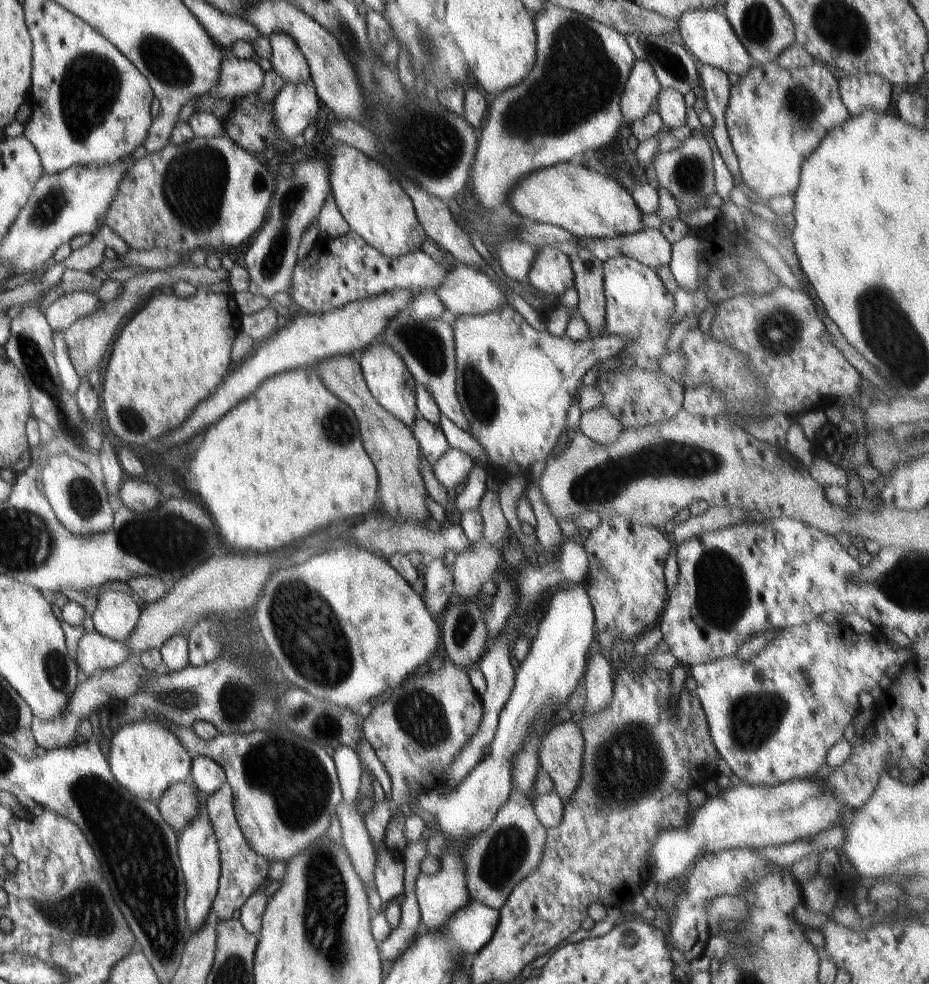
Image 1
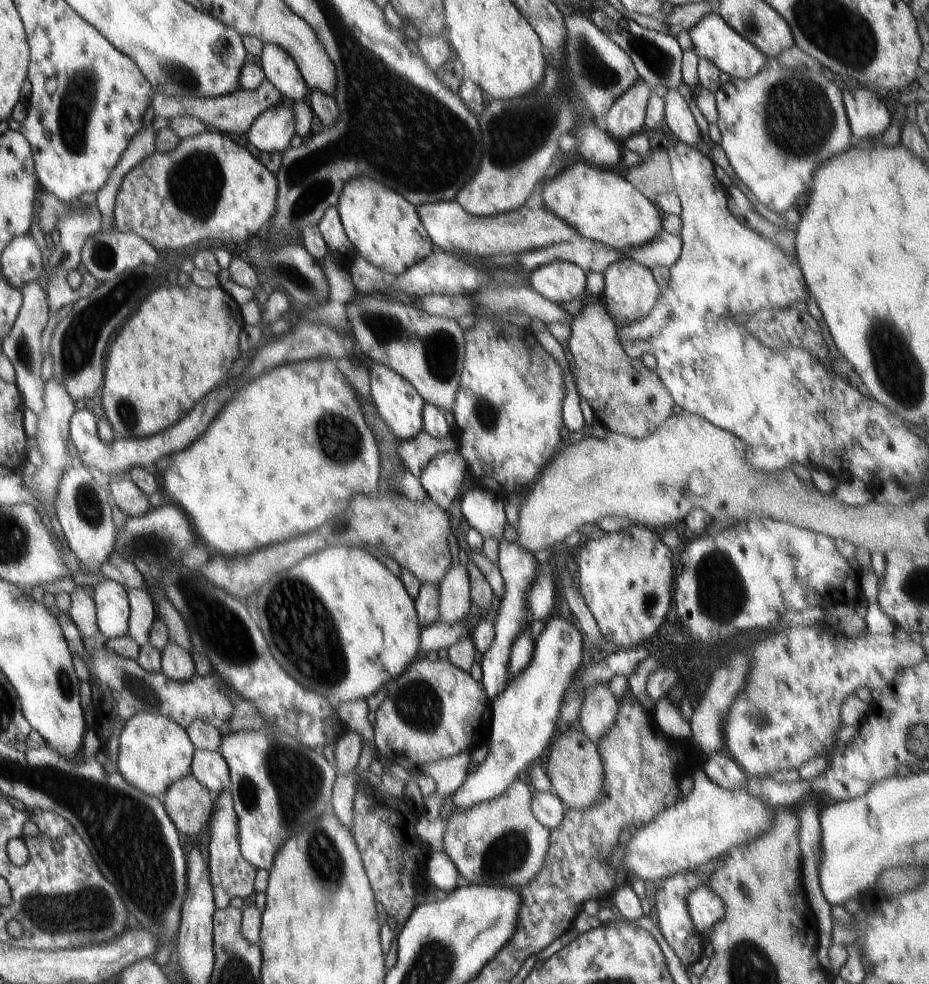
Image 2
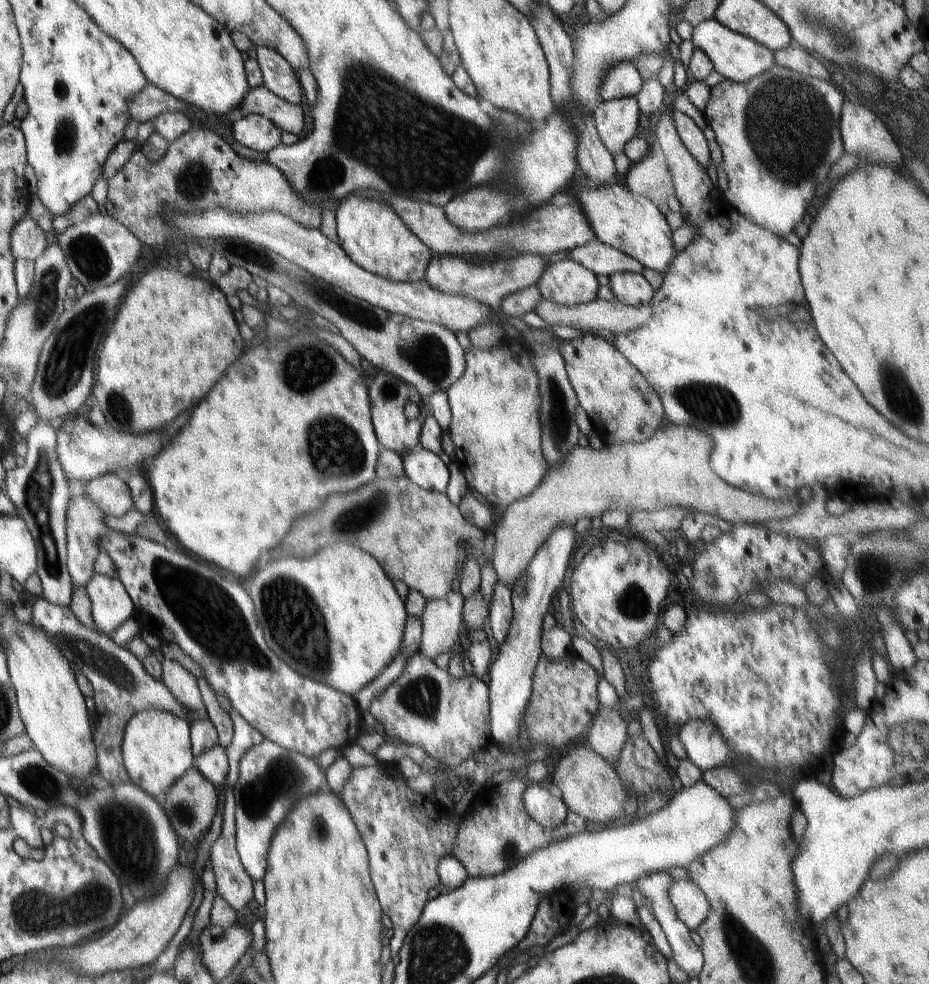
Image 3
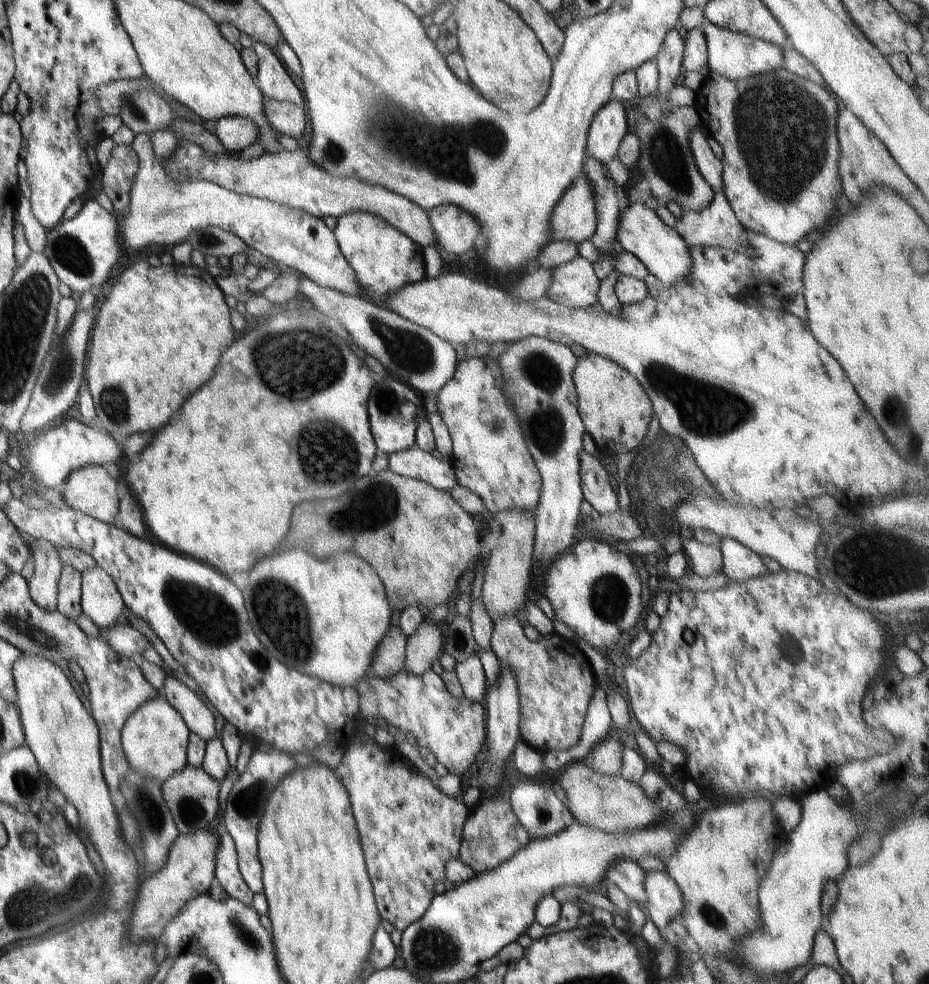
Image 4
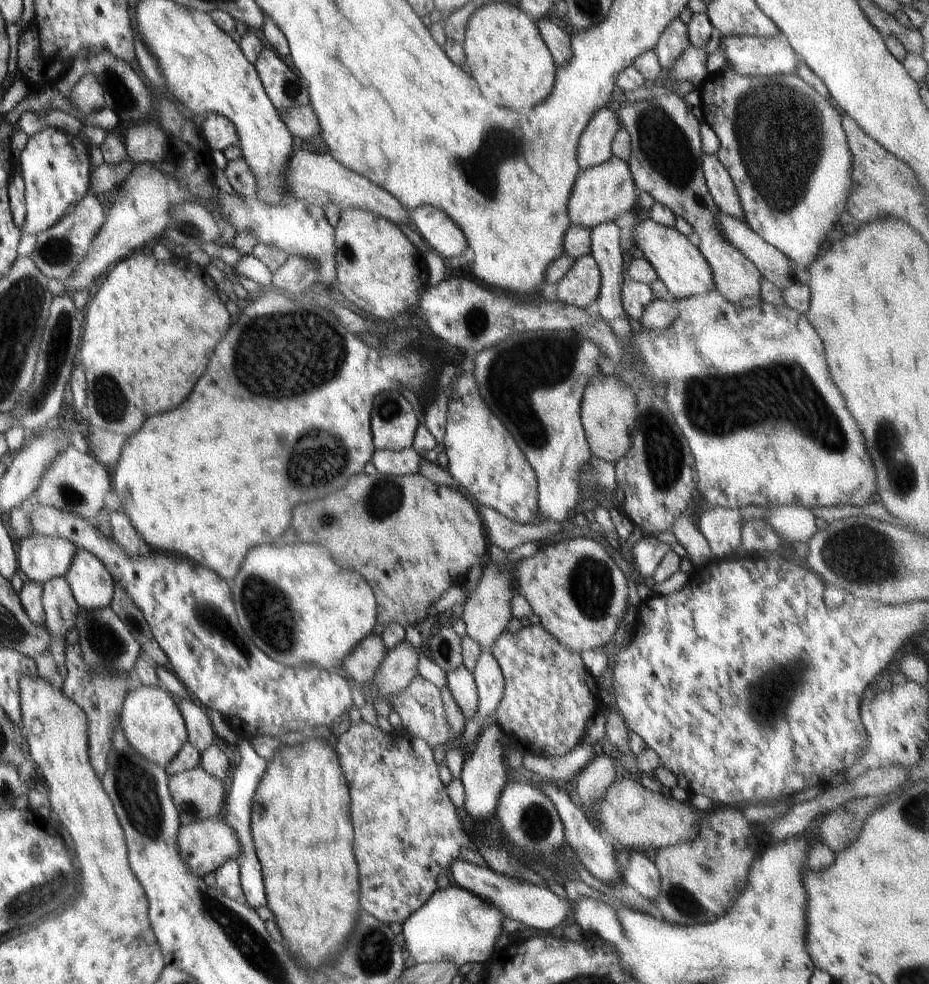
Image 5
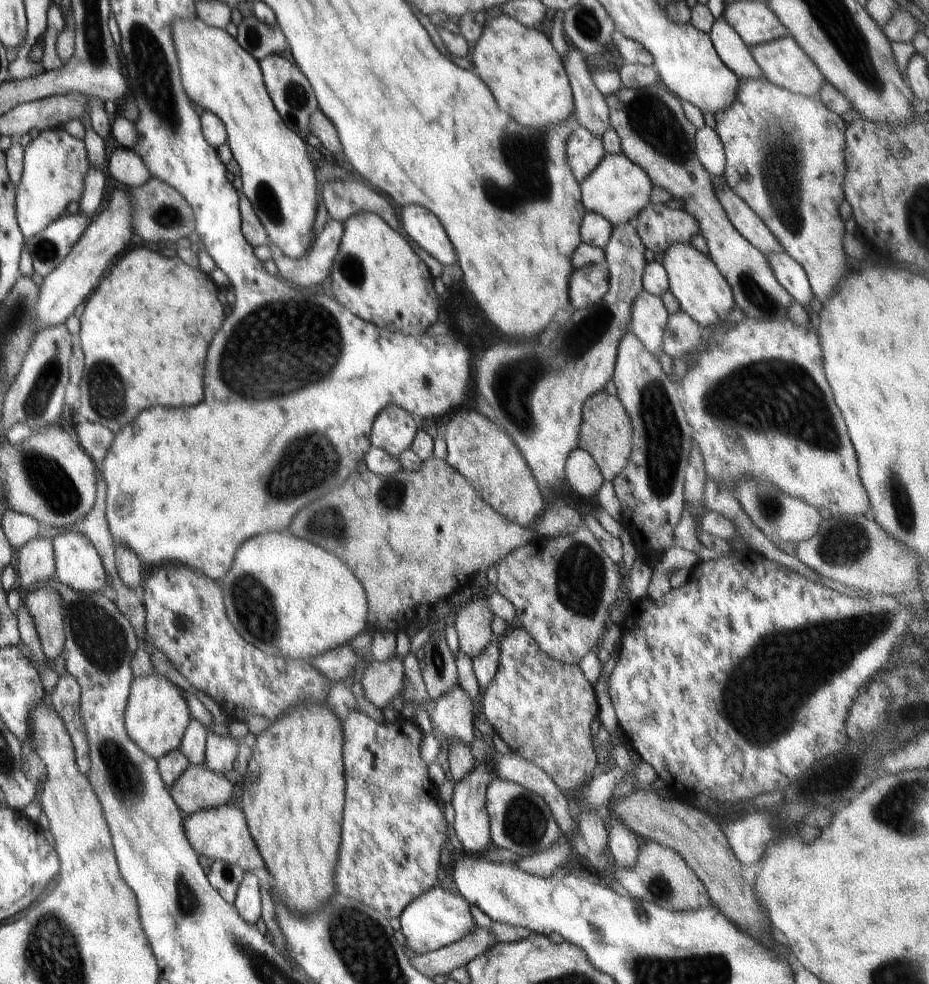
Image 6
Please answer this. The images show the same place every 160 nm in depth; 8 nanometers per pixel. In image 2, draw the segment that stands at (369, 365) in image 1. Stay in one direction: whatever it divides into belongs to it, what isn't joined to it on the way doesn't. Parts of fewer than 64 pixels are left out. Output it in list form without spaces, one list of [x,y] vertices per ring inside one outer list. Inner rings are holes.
[[[375,363],[369,370],[371,400],[375,404],[377,411],[383,418],[385,425],[391,428],[391,431],[400,441],[414,438],[419,432],[423,431],[422,409],[425,403],[423,396],[408,382],[402,378],[395,370],[386,365]]]

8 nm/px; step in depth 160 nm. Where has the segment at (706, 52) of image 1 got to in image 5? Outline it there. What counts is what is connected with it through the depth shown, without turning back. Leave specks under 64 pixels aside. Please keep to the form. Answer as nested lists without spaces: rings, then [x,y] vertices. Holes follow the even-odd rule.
[[[722,36],[719,48],[723,51],[727,68],[742,76],[776,76],[797,72],[802,57],[796,54],[784,37]]]

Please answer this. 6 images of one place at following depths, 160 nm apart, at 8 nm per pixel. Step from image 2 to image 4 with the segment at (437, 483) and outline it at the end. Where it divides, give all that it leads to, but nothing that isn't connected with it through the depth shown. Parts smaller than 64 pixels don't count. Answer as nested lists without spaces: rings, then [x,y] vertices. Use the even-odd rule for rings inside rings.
[[[416,446],[388,455],[389,469],[396,474],[432,485],[439,491],[450,492],[457,485],[453,464],[449,459],[436,459]]]

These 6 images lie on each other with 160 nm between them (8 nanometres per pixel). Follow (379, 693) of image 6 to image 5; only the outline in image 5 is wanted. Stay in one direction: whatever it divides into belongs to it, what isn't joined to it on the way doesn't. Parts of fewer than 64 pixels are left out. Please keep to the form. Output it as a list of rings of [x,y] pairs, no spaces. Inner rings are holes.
[[[408,641],[398,643],[388,650],[384,662],[372,680],[375,687],[385,697],[405,689],[418,674],[417,666],[422,652],[422,647],[416,648]]]

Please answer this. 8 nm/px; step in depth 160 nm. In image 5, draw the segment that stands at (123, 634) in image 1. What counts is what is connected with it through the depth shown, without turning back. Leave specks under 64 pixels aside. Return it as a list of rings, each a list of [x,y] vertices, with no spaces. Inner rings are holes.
[[[77,548],[64,577],[80,609],[99,609],[108,607],[112,602],[115,591],[113,576],[90,551]]]

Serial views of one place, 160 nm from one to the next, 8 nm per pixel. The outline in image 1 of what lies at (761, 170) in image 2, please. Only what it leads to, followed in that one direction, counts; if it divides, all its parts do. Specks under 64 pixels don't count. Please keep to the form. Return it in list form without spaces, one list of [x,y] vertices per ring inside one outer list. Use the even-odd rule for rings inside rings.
[[[776,61],[754,63],[738,84],[731,86],[725,112],[741,179],[764,203],[775,196],[792,196],[798,188],[802,162],[833,126],[848,119],[848,109],[840,98],[839,80],[820,61],[793,69],[782,68]]]

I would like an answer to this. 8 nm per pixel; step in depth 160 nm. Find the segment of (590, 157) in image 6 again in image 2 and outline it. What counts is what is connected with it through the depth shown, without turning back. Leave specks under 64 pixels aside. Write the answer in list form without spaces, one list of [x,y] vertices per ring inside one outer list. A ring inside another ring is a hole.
[[[639,78],[614,101],[603,116],[600,123],[616,144],[624,143],[626,137],[645,130],[646,109],[651,90],[651,86]]]

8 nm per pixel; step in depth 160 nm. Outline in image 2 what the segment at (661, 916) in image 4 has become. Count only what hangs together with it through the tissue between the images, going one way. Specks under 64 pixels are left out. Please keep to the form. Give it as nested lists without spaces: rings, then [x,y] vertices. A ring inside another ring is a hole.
[[[704,885],[688,895],[687,905],[694,926],[704,939],[709,938],[714,925],[720,923],[726,914],[724,899]]]

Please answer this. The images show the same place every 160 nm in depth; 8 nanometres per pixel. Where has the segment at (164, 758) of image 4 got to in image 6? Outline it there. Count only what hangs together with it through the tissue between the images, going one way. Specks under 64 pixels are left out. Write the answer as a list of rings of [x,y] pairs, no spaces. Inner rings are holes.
[[[160,674],[135,677],[131,684],[125,710],[125,729],[128,736],[154,760],[178,749],[192,719],[182,689]]]

